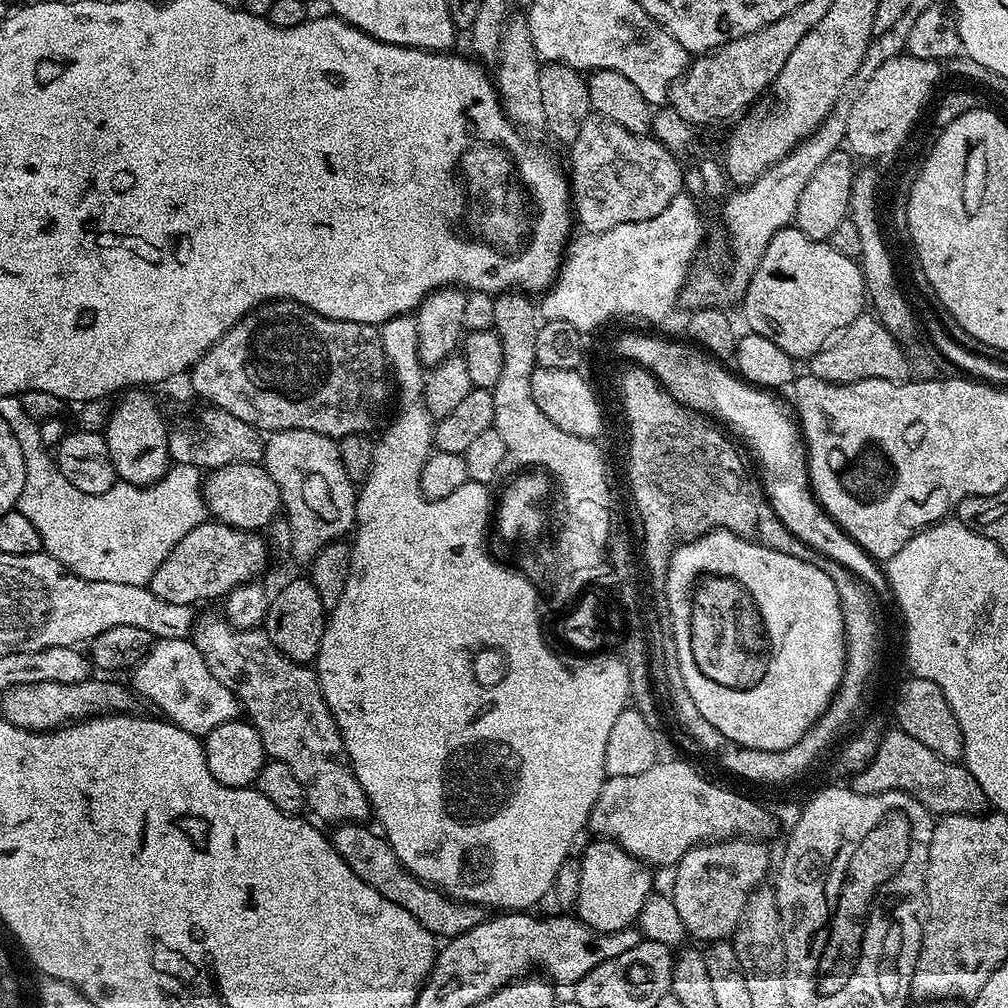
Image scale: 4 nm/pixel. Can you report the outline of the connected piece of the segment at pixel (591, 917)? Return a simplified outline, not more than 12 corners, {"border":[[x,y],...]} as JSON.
{"border":[[596,838],[579,857],[575,915],[595,932],[637,923],[652,872]]}

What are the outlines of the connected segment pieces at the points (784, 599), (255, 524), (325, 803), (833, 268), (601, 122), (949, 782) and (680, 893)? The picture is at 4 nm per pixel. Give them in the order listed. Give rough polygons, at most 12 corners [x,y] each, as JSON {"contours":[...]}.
{"contours":[[[724,528],[664,594],[698,714],[786,750],[844,678],[830,574]],[[258,464],[203,477],[207,511],[244,532],[267,529],[280,491]],[[197,619],[190,639],[265,753],[332,826],[368,799],[315,671],[267,631]],[[778,230],[747,331],[804,362],[865,311],[864,271]],[[593,113],[571,144],[570,200],[596,235],[656,218],[679,157]],[[899,726],[850,787],[905,792],[933,817],[989,807],[978,778]],[[764,840],[682,854],[670,897],[692,940],[724,942],[774,864]]]}

